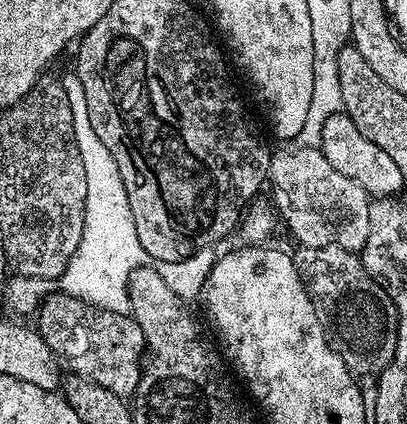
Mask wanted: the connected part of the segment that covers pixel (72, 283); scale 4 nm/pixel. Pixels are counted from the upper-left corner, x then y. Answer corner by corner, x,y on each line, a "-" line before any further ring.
75,72
63,74
62,80
66,99
70,101
74,139
82,155
82,167
86,167
86,211
78,251
74,251
64,274
58,279
58,289
99,309
124,313
130,296
131,273
143,261
149,260
148,252
142,243
138,243
138,231
134,231
134,215
130,215
130,199
126,195
118,163
114,163
114,155
110,155
106,143
98,139
90,123
90,111
86,111
86,91
82,91
82,83

